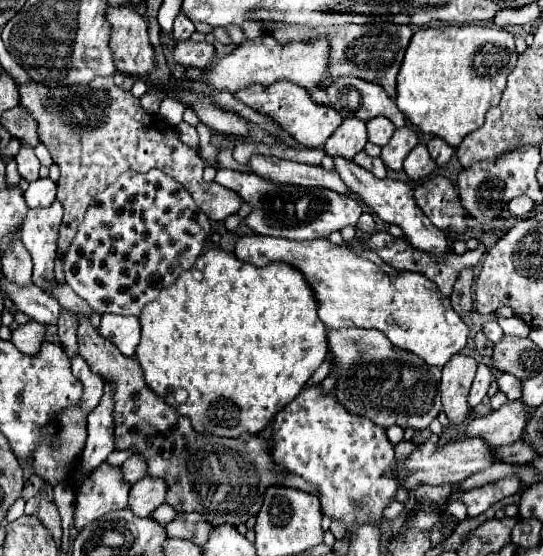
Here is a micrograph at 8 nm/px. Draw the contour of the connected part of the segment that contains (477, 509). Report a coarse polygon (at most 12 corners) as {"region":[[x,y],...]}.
{"region":[[517,476],[453,493],[463,500],[467,516],[483,514],[495,502],[513,496],[521,486]]}

